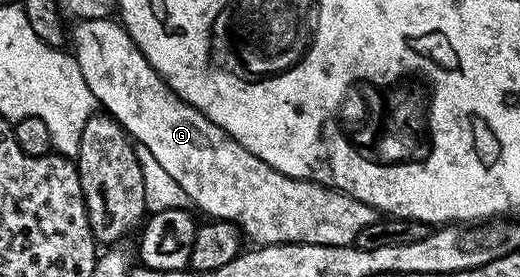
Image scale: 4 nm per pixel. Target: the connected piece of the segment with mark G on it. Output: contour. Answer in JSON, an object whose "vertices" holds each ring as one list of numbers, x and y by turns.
{"vertices":[[112,18,80,20,73,26,76,27,73,30,71,27,70,42,76,45,74,53,82,68,82,76,86,76,86,84,90,84,90,92,94,92,103,113,110,115,136,146,145,146,149,150,150,156,154,156,154,160,158,160,158,164,162,164,167,174,182,187,182,192,186,192,189,203,197,211,200,209,204,216,221,222,233,222,240,227,245,239,253,238,253,243,262,246,295,242,350,246,355,243,358,232,366,228,366,224,378,221,378,212,370,204,362,204,362,200,354,200,354,196,329,186,286,176,270,168,266,160,258,160,254,152,246,152,242,144,215,126,202,112,183,102,164,83,160,73,149,64,146,56,142,56,119,21]]}

